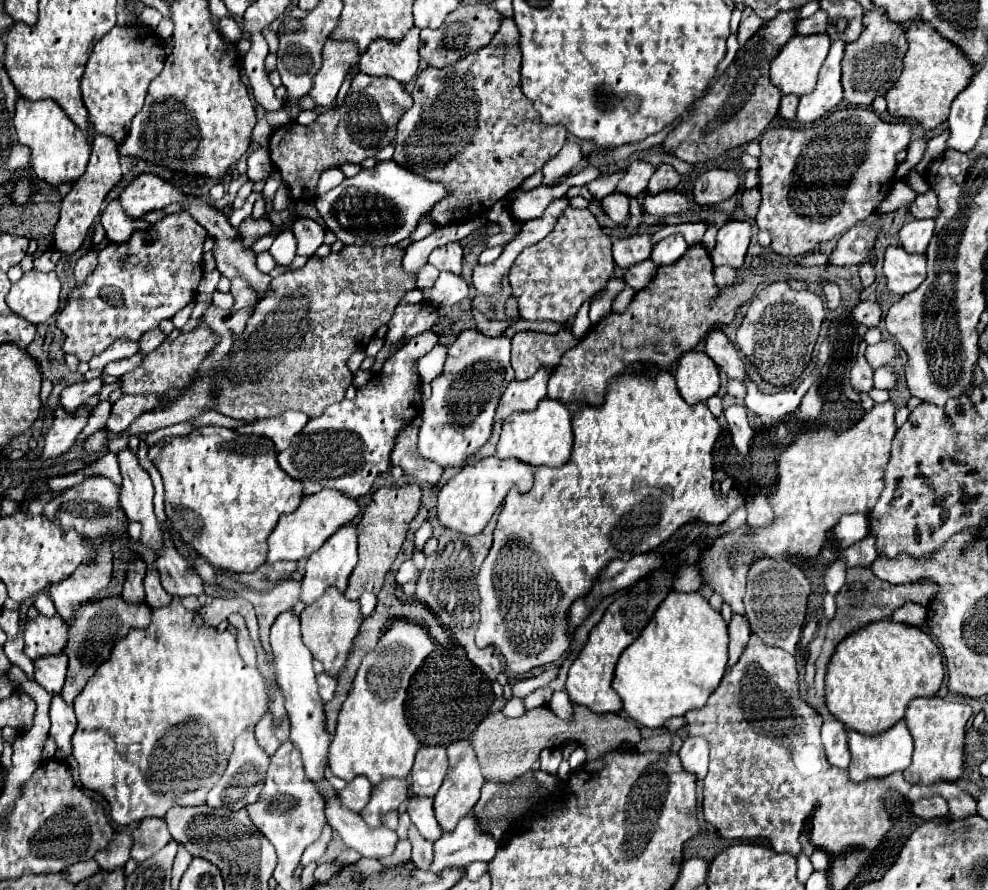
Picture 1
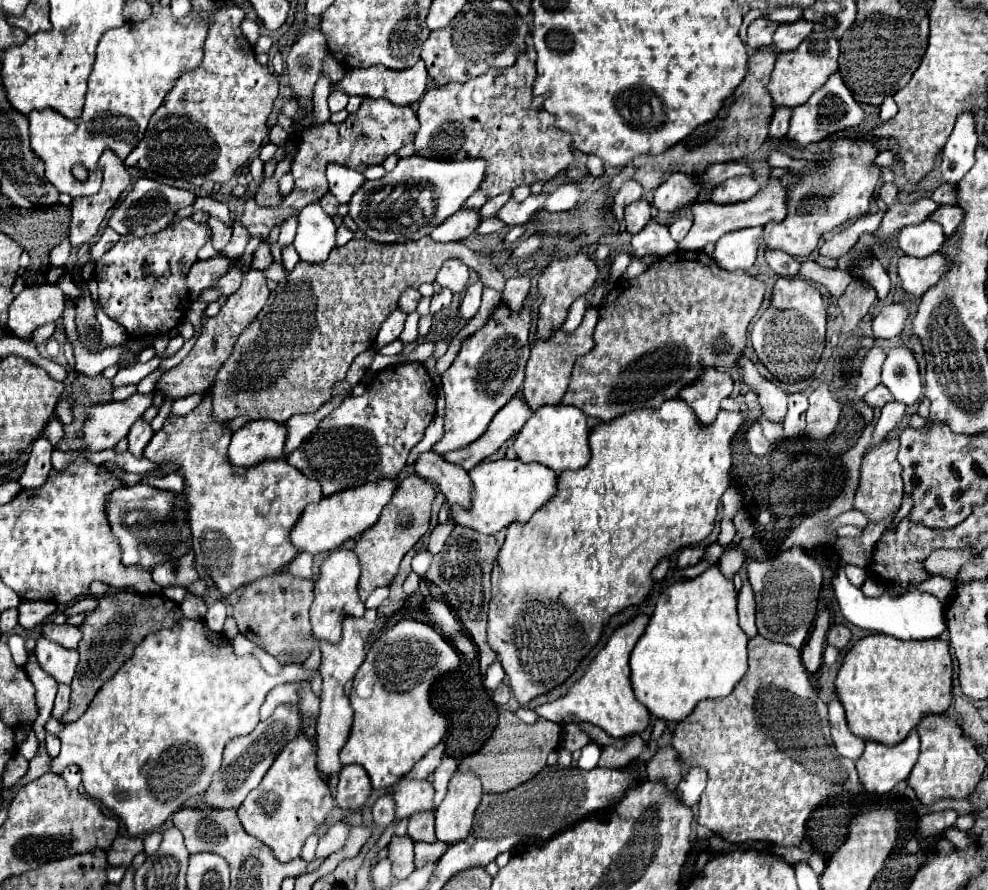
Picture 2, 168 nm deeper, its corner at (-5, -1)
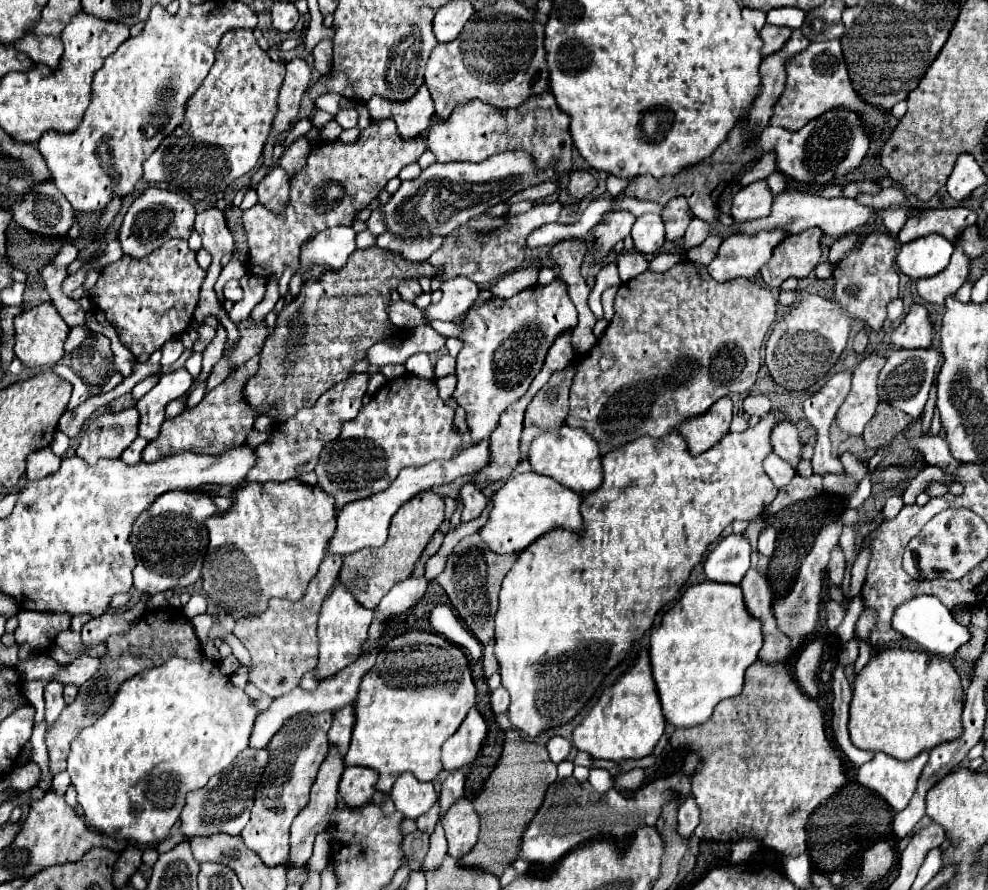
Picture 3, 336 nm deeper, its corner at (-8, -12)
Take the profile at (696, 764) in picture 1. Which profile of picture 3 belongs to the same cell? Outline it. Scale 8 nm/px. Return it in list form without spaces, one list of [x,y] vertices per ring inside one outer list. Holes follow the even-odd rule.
[[[689,797],[679,807],[679,813],[677,813],[677,833],[683,839],[691,839],[697,823],[699,823],[699,807],[695,805],[693,797]]]

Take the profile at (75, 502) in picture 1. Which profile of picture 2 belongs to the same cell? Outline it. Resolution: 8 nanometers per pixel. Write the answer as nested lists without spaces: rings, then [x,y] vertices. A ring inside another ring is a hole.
[[[146,484],[124,486],[110,492],[106,502],[106,518],[122,550],[124,564],[138,564],[144,570],[166,562],[170,556],[178,558],[192,550],[192,534],[188,530],[186,512],[172,510],[172,492],[158,490]]]

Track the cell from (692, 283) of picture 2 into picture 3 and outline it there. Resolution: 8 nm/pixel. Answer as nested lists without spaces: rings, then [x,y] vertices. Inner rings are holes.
[[[681,261],[675,267],[671,267],[665,273],[653,273],[653,271],[645,271],[641,275],[637,275],[635,279],[623,283],[617,291],[615,297],[615,317],[609,323],[609,327],[605,329],[603,337],[595,343],[595,347],[579,361],[575,377],[573,377],[573,385],[571,385],[571,411],[567,417],[567,425],[569,427],[581,427],[587,433],[591,433],[591,437],[603,445],[607,445],[609,449],[617,449],[621,445],[627,445],[643,435],[649,437],[665,437],[671,431],[677,431],[679,425],[691,417],[699,417],[703,413],[707,413],[707,409],[719,401],[721,397],[729,395],[729,393],[745,393],[753,387],[757,371],[761,367],[761,345],[763,339],[769,331],[769,327],[775,321],[775,313],[777,313],[777,301],[773,297],[773,293],[767,287],[761,287],[749,279],[731,279],[727,283],[719,283],[711,277],[707,277],[707,269],[701,265],[695,265],[691,261]]]

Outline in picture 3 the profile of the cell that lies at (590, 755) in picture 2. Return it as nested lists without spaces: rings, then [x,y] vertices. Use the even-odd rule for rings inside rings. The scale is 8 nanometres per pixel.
[[[591,769],[589,775],[589,783],[599,791],[599,793],[607,793],[609,789],[613,789],[613,779],[605,769]]]

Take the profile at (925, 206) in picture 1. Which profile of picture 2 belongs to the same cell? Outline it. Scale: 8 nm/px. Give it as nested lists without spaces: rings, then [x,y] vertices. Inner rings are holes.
[[[944,204],[944,206],[940,206],[934,214],[930,214],[930,220],[936,220],[942,228],[944,228],[944,234],[948,236],[948,234],[954,234],[954,230],[956,230],[956,226],[962,222],[962,210],[958,208],[958,206],[948,206],[948,204]]]

